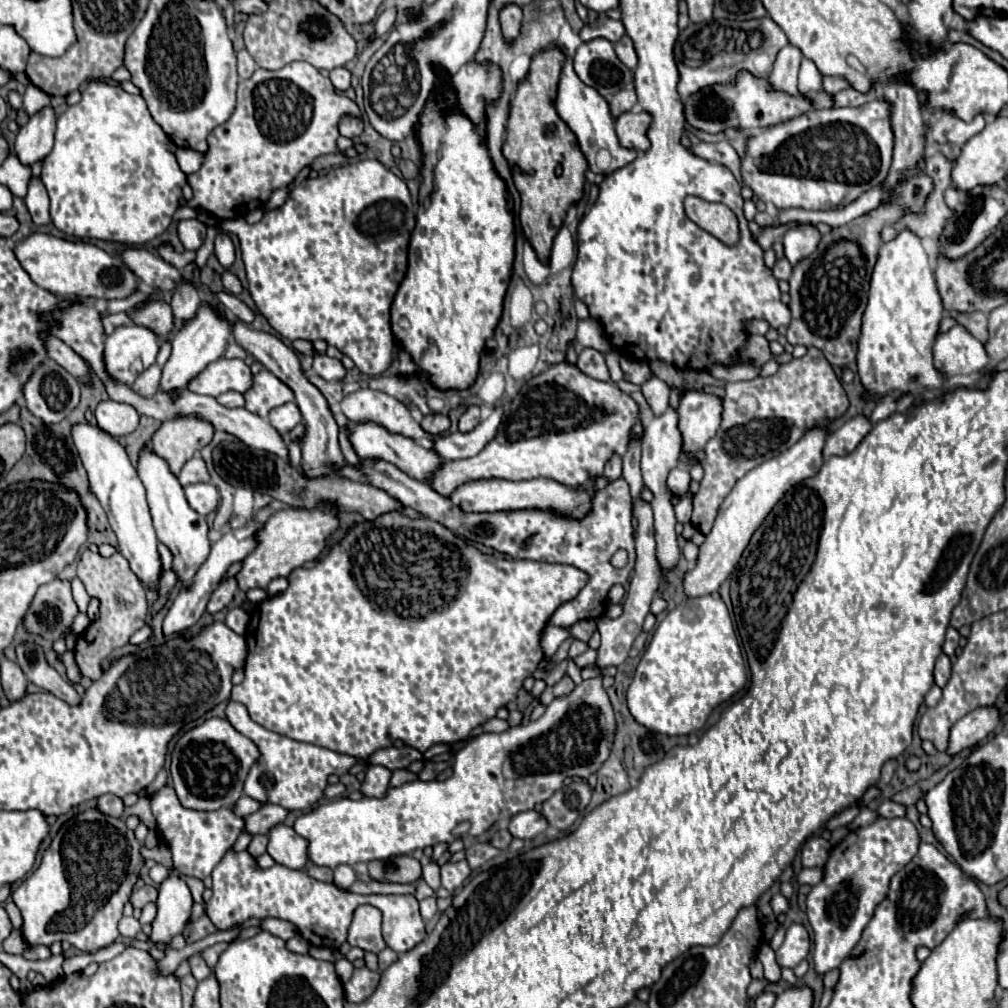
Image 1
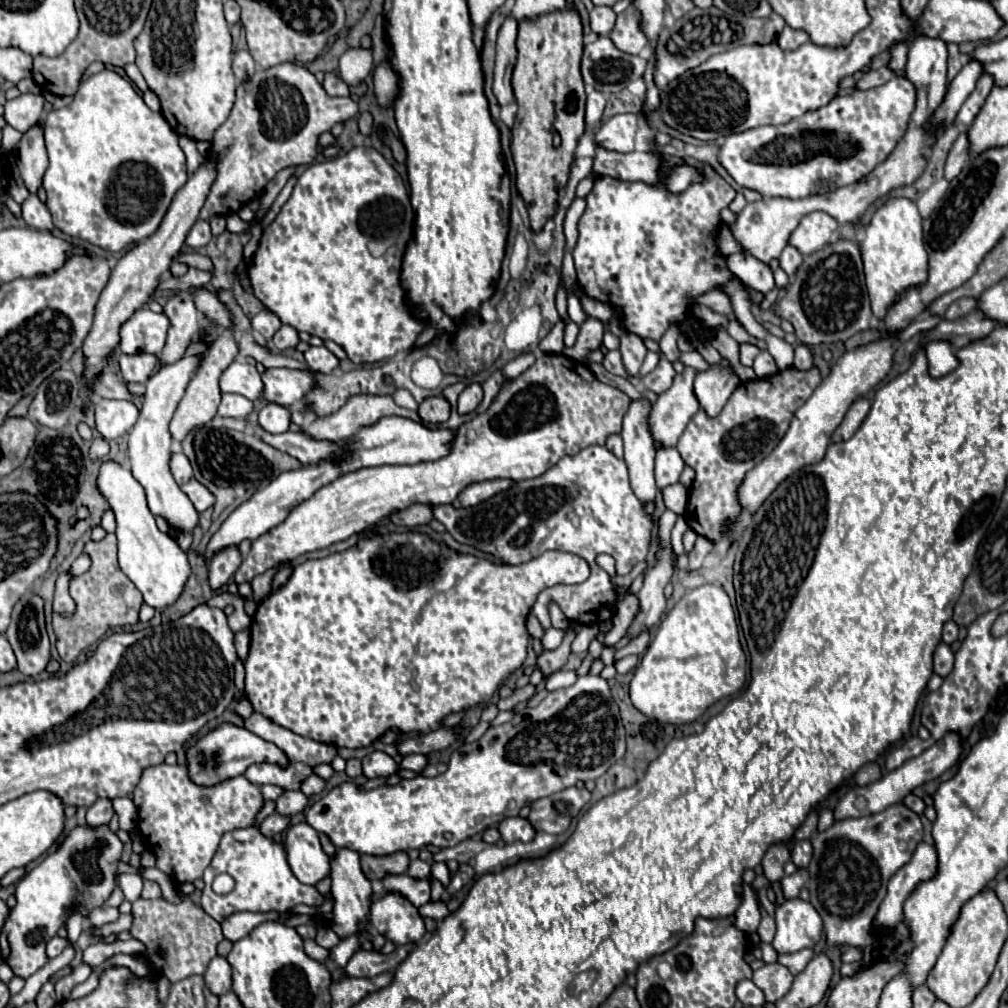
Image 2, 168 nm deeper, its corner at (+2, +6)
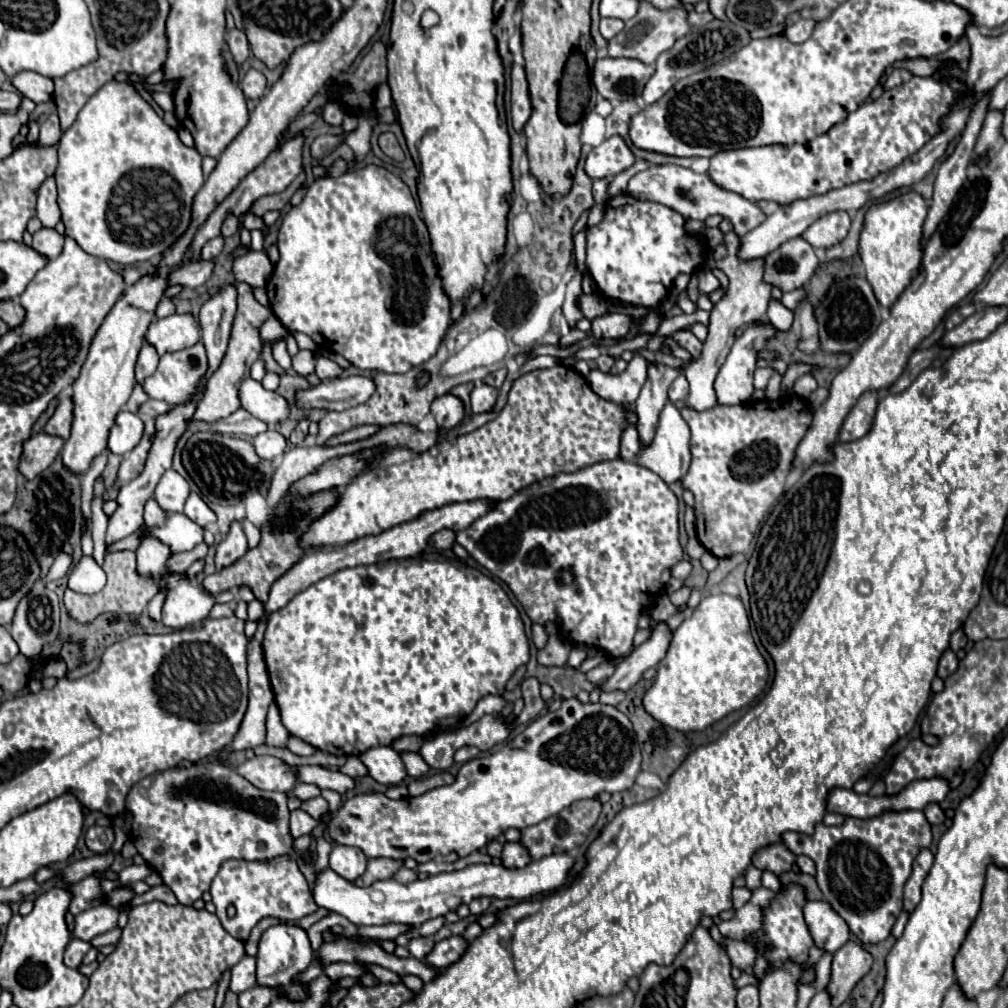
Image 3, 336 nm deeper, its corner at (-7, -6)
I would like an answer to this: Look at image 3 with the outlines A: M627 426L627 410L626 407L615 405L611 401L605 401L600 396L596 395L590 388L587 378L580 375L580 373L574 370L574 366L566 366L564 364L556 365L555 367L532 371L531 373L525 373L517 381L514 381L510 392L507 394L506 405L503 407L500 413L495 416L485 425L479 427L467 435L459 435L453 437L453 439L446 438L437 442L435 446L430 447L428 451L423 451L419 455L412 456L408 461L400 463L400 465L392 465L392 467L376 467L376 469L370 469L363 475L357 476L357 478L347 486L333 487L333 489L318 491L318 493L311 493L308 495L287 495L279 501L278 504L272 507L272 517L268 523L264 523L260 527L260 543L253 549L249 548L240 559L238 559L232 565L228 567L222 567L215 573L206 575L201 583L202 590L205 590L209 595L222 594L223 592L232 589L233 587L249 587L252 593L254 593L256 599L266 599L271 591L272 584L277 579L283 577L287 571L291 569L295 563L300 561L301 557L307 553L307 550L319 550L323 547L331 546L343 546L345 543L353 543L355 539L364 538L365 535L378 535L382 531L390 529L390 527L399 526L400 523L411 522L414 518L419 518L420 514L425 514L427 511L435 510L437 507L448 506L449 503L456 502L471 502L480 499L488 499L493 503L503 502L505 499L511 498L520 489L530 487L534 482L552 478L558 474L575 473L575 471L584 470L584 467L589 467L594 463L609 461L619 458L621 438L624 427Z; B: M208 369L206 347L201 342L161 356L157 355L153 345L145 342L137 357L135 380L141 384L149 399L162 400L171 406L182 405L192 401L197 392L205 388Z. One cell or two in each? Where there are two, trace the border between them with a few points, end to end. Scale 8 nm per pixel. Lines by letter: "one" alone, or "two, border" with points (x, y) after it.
A: two, border (345, 486), (336, 502), (315, 519), (300, 537), (298, 544), (306, 550)
B: two, border (160, 356), (153, 373), (140, 383)

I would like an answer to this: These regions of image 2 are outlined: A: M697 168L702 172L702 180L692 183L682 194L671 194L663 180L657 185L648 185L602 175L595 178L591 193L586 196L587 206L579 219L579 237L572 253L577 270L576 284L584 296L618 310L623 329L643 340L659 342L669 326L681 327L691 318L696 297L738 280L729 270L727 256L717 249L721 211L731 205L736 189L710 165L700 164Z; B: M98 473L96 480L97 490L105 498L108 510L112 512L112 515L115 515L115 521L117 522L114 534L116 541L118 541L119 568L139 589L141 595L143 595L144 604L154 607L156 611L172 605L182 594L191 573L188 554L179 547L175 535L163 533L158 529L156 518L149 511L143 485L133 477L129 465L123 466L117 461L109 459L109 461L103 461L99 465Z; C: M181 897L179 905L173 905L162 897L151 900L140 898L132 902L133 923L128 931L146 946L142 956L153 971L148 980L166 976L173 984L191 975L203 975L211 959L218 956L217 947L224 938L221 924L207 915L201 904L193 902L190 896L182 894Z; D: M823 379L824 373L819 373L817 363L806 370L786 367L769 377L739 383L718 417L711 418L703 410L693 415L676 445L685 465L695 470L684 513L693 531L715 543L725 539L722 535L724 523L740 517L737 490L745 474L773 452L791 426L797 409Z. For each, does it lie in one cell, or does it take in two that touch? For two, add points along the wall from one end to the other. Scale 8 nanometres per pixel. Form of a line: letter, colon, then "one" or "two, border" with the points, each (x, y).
A: one
B: one
C: one
D: one

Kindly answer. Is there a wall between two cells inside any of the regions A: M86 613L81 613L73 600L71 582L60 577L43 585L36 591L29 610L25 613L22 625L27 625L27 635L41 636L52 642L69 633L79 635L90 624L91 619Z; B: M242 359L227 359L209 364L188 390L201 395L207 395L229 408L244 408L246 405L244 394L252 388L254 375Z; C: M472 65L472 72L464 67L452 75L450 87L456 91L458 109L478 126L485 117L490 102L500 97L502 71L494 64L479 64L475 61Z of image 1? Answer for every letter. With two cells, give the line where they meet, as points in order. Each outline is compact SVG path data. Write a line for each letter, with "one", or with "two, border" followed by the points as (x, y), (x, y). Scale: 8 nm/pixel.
A: two, border (78, 610), (70, 625), (62, 633), (63, 635)
B: two, border (243, 394), (228, 390), (222, 392), (216, 398)
C: one

